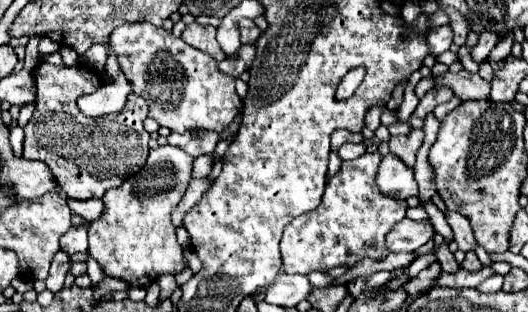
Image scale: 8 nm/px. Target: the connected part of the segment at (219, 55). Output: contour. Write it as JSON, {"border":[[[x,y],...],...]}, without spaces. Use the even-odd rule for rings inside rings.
{"border":[[[193,22],[193,24],[189,24],[189,26],[185,28],[185,32],[183,32],[181,38],[183,38],[189,46],[193,46],[193,48],[197,48],[197,50],[213,56],[217,62],[221,62],[221,60],[225,58],[225,54],[223,54],[223,50],[221,50],[219,44],[217,44],[215,32],[217,32],[215,26],[201,26],[201,24]]]}

